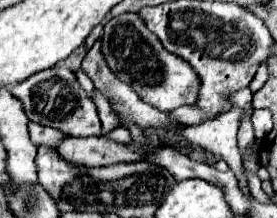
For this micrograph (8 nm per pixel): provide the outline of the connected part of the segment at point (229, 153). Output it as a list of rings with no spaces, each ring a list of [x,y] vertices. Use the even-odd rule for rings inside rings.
[[[233,108],[221,114],[221,118],[213,118],[213,120],[205,120],[203,124],[192,125],[191,128],[185,130],[185,136],[187,140],[191,140],[191,144],[207,148],[213,154],[219,154],[229,164],[229,168],[235,172],[241,192],[247,198],[251,198],[243,160],[237,150],[237,128],[239,128],[241,112],[243,108]]]

